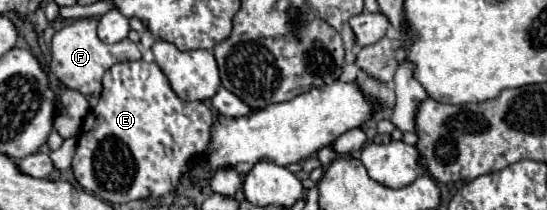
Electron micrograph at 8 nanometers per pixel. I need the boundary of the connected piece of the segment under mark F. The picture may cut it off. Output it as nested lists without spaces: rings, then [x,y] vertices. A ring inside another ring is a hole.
[[[76,19],[74,23],[62,27],[60,31],[54,33],[52,37],[52,61],[50,61],[50,71],[70,89],[80,91],[82,95],[90,97],[94,93],[102,91],[102,75],[120,61],[138,61],[140,59],[140,49],[136,43],[130,39],[124,39],[120,43],[104,43],[96,35],[96,19]]]

